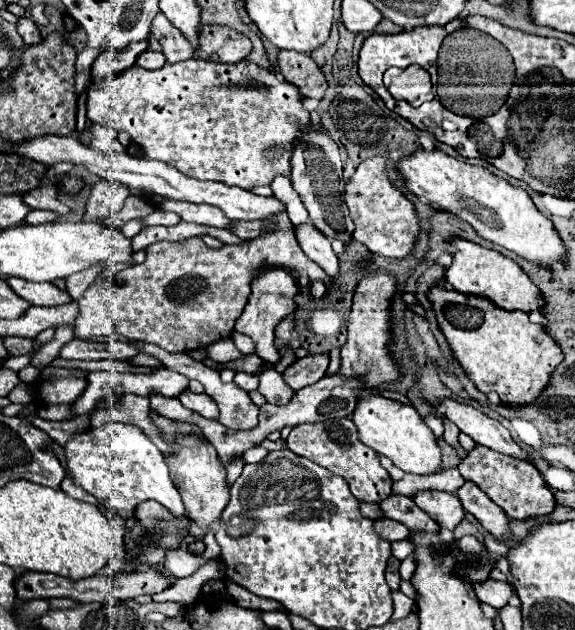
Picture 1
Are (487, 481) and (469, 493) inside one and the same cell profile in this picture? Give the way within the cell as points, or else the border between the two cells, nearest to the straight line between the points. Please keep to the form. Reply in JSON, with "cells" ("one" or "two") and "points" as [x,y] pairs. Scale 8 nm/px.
{"cells":"two","points":[[466,481],[471,481],[481,488],[497,506],[500,506],[505,511],[508,519]]}

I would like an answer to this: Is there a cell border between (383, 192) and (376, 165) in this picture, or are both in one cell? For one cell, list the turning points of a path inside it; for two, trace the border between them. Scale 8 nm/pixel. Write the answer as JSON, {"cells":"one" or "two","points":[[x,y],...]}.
{"cells":"one","points":[[382,179]]}

